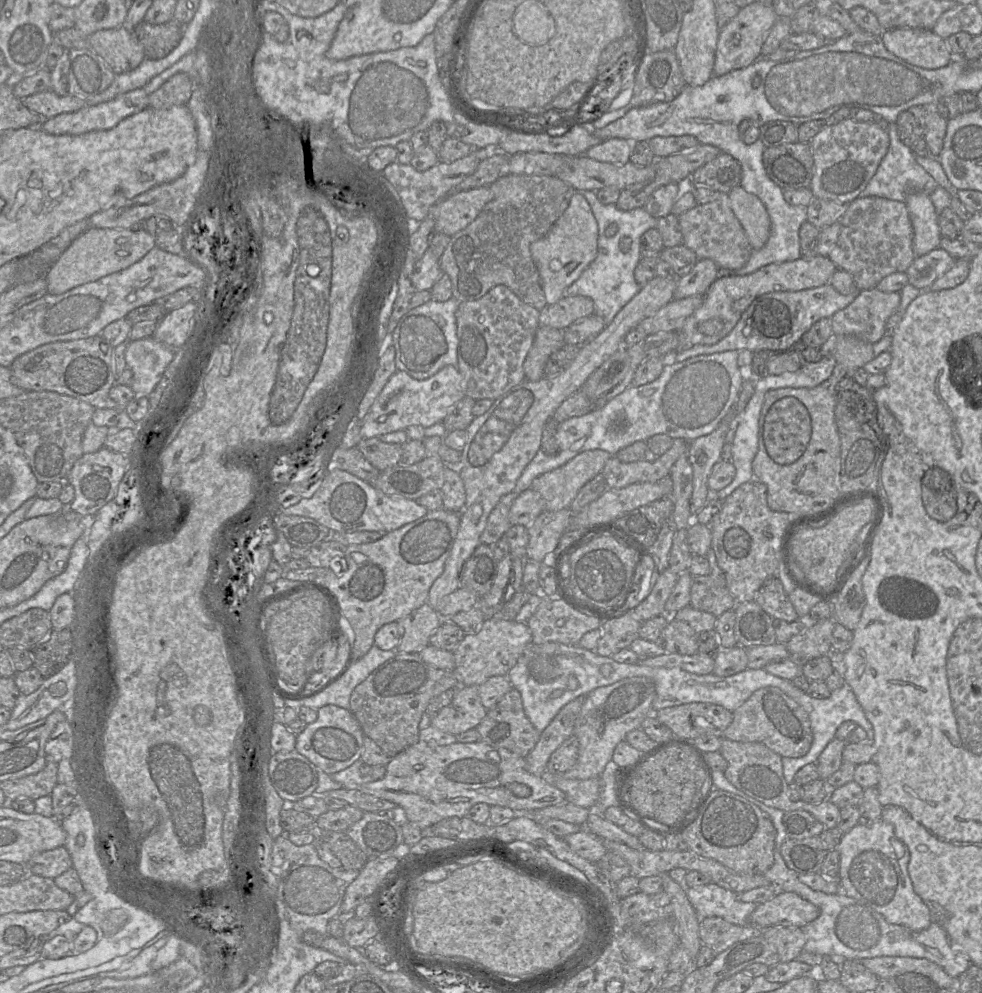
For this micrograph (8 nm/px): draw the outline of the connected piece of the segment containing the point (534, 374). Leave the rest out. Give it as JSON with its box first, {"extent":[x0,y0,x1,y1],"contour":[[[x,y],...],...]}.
{"extent":[525,327,564,381],"contour":[[[538,327],[534,342],[525,358],[525,380],[538,381],[544,377],[544,367],[549,356],[564,346],[564,329]]]}

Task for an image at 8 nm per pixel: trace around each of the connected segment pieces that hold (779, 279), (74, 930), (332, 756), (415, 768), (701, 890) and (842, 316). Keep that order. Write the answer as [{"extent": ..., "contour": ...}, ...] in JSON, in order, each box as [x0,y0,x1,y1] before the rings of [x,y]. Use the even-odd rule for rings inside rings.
[{"extent":[676,256,838,351],"contour":[[[828,256],[801,257],[794,261],[771,263],[746,275],[732,275],[717,278],[703,295],[703,303],[676,331],[679,336],[677,351],[695,345],[712,345],[725,338],[740,320],[743,312],[758,297],[781,291],[800,291],[830,283],[838,269]]]},{"extent":[42,917,95,959],"contour":[[[72,917],[50,934],[50,938],[43,946],[42,957],[59,959],[85,951],[95,943],[95,929]]]},{"extent":[295,705,365,775],"contour":[[[325,705],[318,709],[314,722],[296,735],[295,749],[311,761],[317,769],[332,775],[340,772],[359,760],[363,753],[365,734],[350,710]]]},{"extent":[359,741,566,830],"contour":[[[418,741],[390,758],[386,765],[386,774],[380,780],[364,783],[359,786],[362,792],[393,802],[403,809],[403,819],[425,830],[439,821],[451,817],[465,817],[468,811],[477,803],[489,806],[502,806],[512,809],[517,814],[528,814],[537,809],[565,803],[566,794],[558,789],[547,776],[536,776],[526,769],[525,758],[512,753],[505,748],[496,748],[483,741],[474,743],[453,743],[438,745],[434,741]],[[519,783],[528,786],[531,794],[521,798],[515,796],[508,785]]]},{"extent":[685,882,758,925],"contour":[[[712,882],[685,888],[685,893],[700,918],[721,917],[736,925],[750,925],[751,914],[758,906],[741,901],[736,892]]]},{"extent":[831,287,900,344],"contour":[[[876,287],[861,290],[853,302],[831,317],[833,332],[836,335],[856,336],[874,344],[884,336],[885,324],[889,317],[898,310],[900,300],[900,292],[883,292]]]}]

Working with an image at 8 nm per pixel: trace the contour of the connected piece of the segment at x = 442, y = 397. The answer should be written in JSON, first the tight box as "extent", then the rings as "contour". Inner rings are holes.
{"extent":[360,366,465,438],"contour":[[[445,366],[425,380],[416,380],[406,372],[396,371],[372,404],[360,430],[361,438],[377,438],[408,427],[427,428],[441,423],[454,406],[465,397],[462,378],[455,366]]]}

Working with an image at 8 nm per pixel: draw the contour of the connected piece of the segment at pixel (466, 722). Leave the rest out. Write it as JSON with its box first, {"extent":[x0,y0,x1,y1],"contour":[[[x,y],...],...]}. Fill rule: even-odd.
{"extent":[431,686,488,736],"contour":[[[478,686],[458,688],[452,701],[431,720],[431,726],[455,736],[476,728],[488,713],[481,703]]]}

